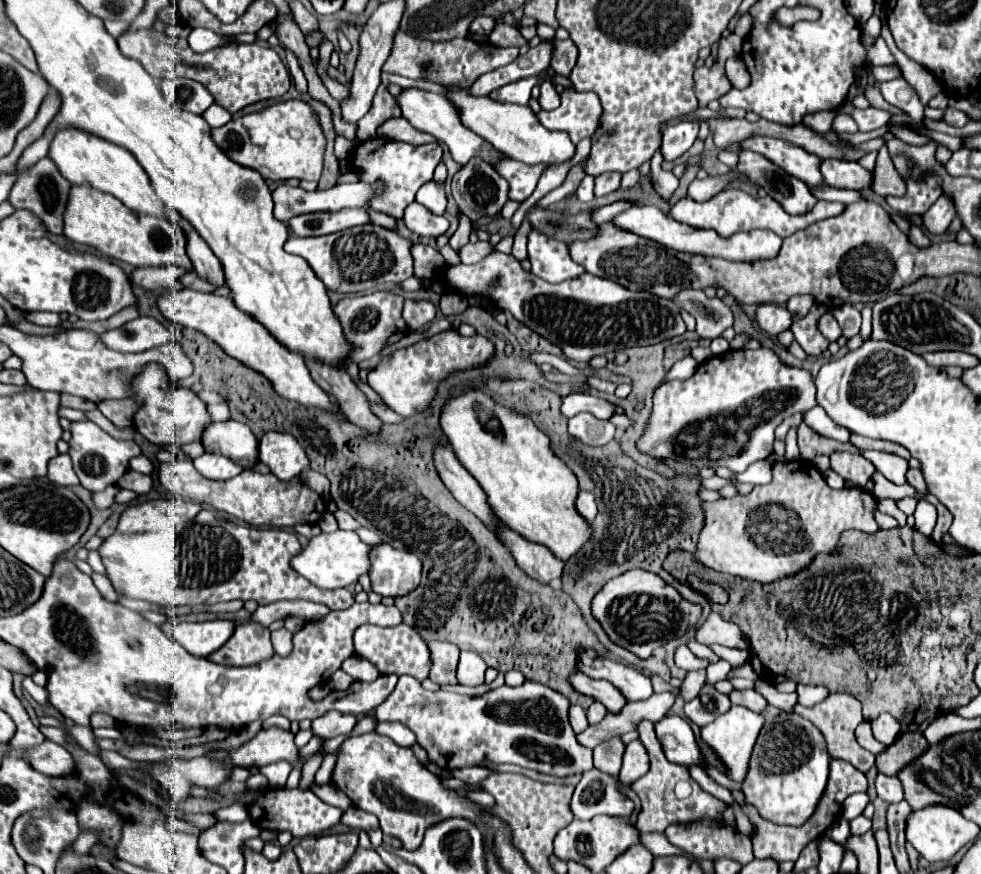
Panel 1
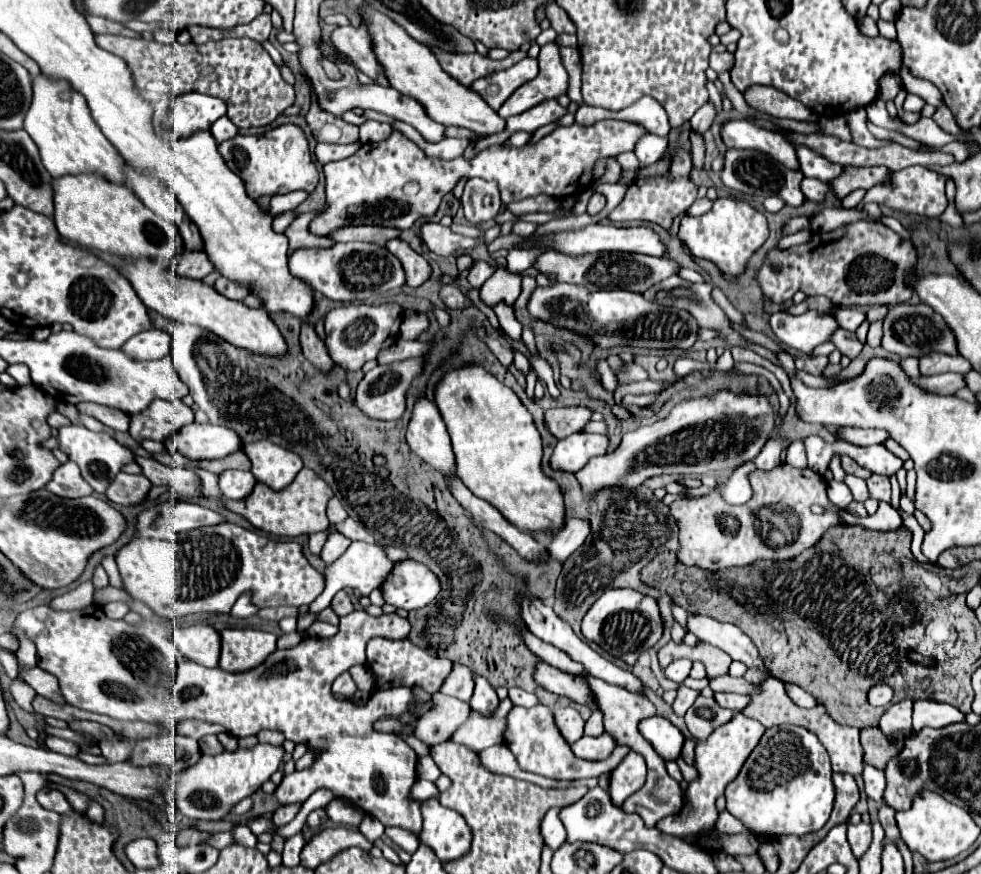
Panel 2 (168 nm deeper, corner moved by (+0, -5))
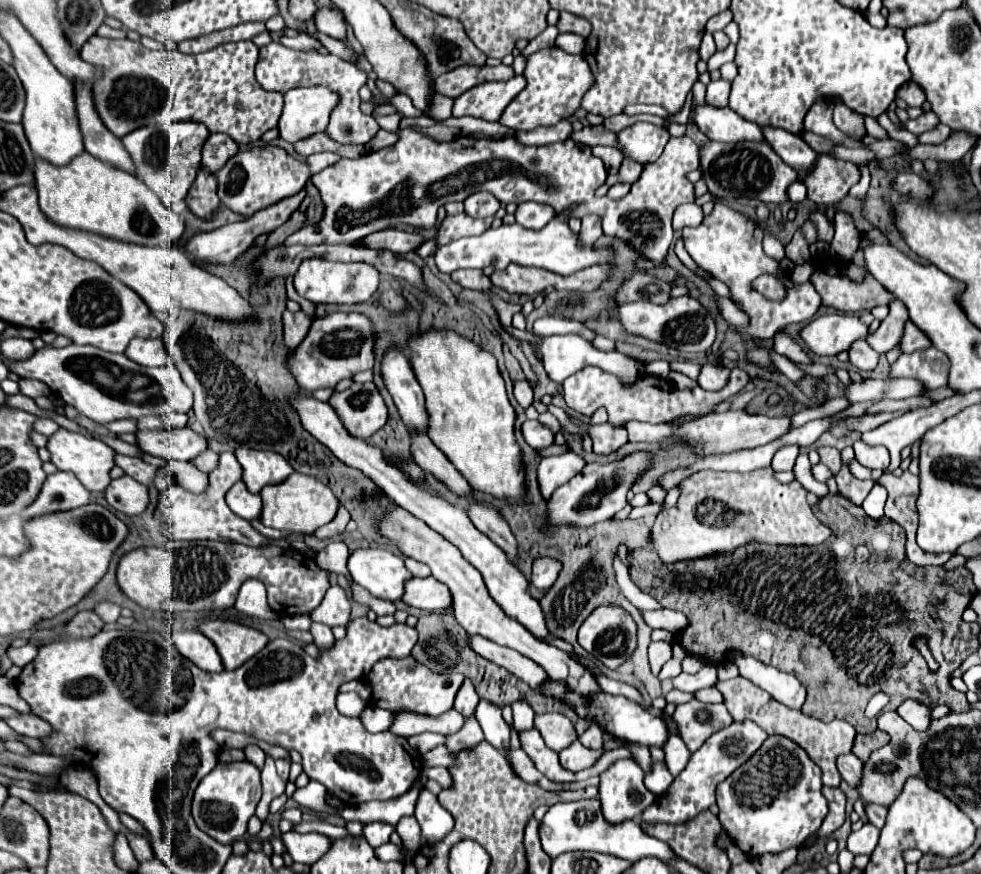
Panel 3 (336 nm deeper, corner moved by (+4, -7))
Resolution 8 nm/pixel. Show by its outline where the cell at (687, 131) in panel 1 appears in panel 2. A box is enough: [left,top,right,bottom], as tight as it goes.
[690,103,716,135]

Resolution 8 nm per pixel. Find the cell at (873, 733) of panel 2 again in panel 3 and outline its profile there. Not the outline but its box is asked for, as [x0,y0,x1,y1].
[852,729,888,761]

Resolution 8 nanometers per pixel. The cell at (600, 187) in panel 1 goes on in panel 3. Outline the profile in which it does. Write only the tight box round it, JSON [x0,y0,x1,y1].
[580,215,602,247]

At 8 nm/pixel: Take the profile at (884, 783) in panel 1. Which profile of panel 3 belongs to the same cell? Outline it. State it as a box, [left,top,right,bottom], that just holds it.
[836,753,862,787]

